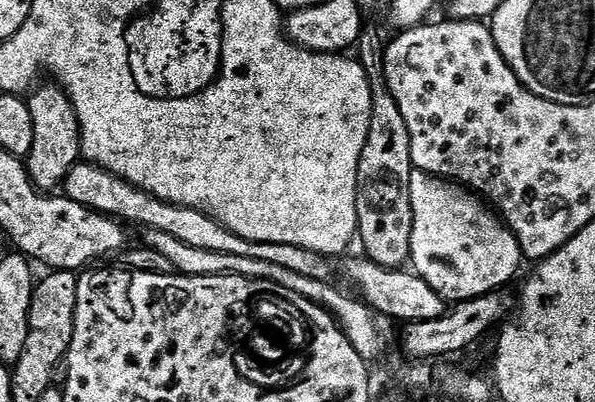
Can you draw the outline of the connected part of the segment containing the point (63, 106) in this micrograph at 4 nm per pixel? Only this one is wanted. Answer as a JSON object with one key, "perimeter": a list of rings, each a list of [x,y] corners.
{"perimeter":[[[48,82],[40,88],[34,87],[28,93],[27,103],[31,110],[31,150],[27,157],[29,181],[42,193],[49,194],[60,189],[65,176],[82,159],[81,127],[73,109],[73,103],[56,83]]]}

